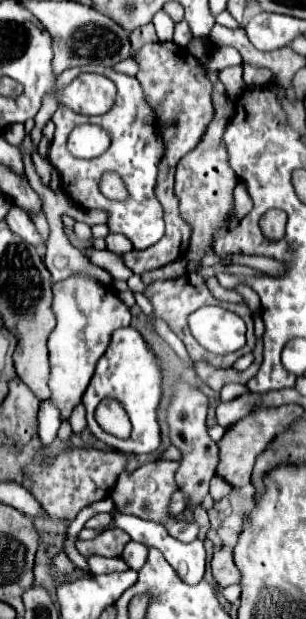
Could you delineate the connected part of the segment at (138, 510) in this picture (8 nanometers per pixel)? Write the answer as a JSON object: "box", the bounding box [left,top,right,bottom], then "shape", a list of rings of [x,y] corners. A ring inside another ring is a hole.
{"box":[110,460,198,542],"shape":[[[158,460],[158,462],[144,464],[134,472],[124,472],[118,478],[118,484],[114,486],[114,492],[110,494],[110,498],[114,500],[114,504],[120,512],[134,514],[134,516],[150,520],[150,522],[158,522],[158,524],[166,526],[168,534],[174,536],[176,540],[192,542],[198,536],[198,524],[190,522],[190,520],[184,520],[184,518],[174,518],[170,514],[170,498],[178,490],[178,484],[176,484],[176,478],[174,478],[176,470],[178,470],[178,462]]]}

